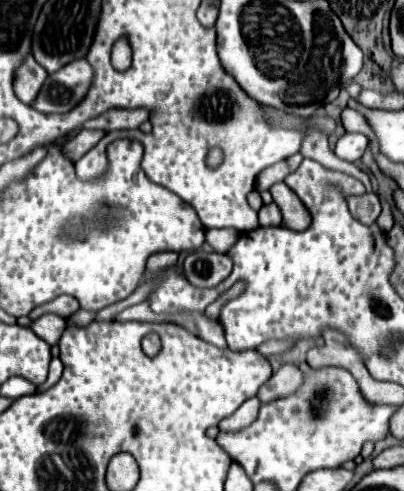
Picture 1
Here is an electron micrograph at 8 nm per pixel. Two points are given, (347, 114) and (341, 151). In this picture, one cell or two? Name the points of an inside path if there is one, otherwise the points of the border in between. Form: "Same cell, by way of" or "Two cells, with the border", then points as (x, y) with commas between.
Two cells, with the border (345, 132), (364, 133), (364, 135), (367, 135), (369, 137), (369, 140), (371, 142)

